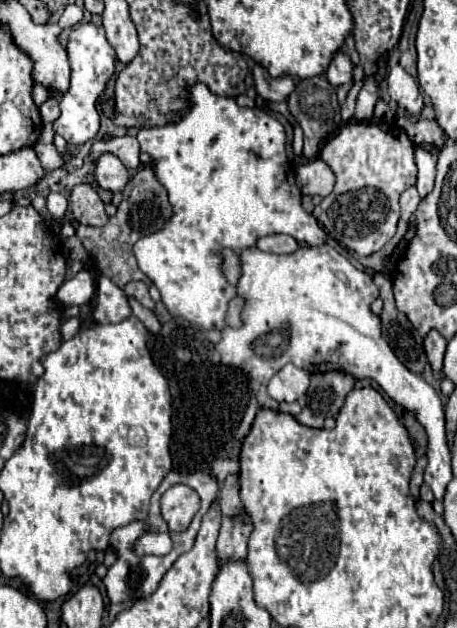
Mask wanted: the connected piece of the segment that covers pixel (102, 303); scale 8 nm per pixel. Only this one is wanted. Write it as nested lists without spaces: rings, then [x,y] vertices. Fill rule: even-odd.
[[[98,276],[98,296],[94,300],[94,320],[100,324],[122,322],[132,316],[126,294],[106,276]]]

